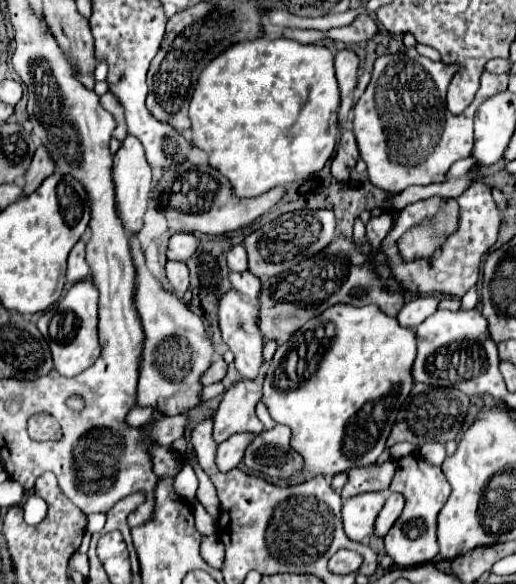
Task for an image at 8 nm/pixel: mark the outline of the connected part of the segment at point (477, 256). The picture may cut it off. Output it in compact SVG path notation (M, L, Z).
M472 183L458 197L458 205L460 205L462 225L458 233L454 233L450 241L446 241L446 245L432 259L404 263L404 261L398 261L398 251L392 245L386 245L386 243L382 245L382 253L388 257L390 273L402 285L404 291L408 293L450 293L454 297L462 297L478 281L480 261L498 241L500 213L490 195L490 187L484 183Z

